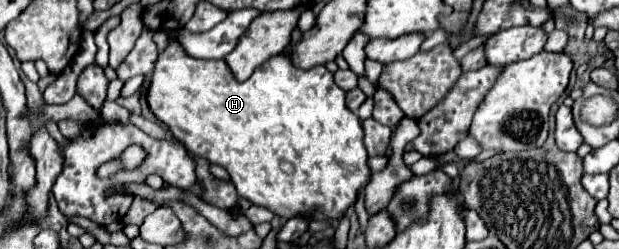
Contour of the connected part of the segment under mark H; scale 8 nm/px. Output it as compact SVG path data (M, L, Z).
M170 42L158 56L148 90L148 104L192 154L226 168L240 198L254 206L264 206L286 220L304 216L308 220L338 222L372 176L368 152L362 142L362 122L346 108L344 96L346 92L336 86L326 66L300 70L292 66L288 56L278 54L256 68L246 82L238 82L224 60L196 60L178 42Z

